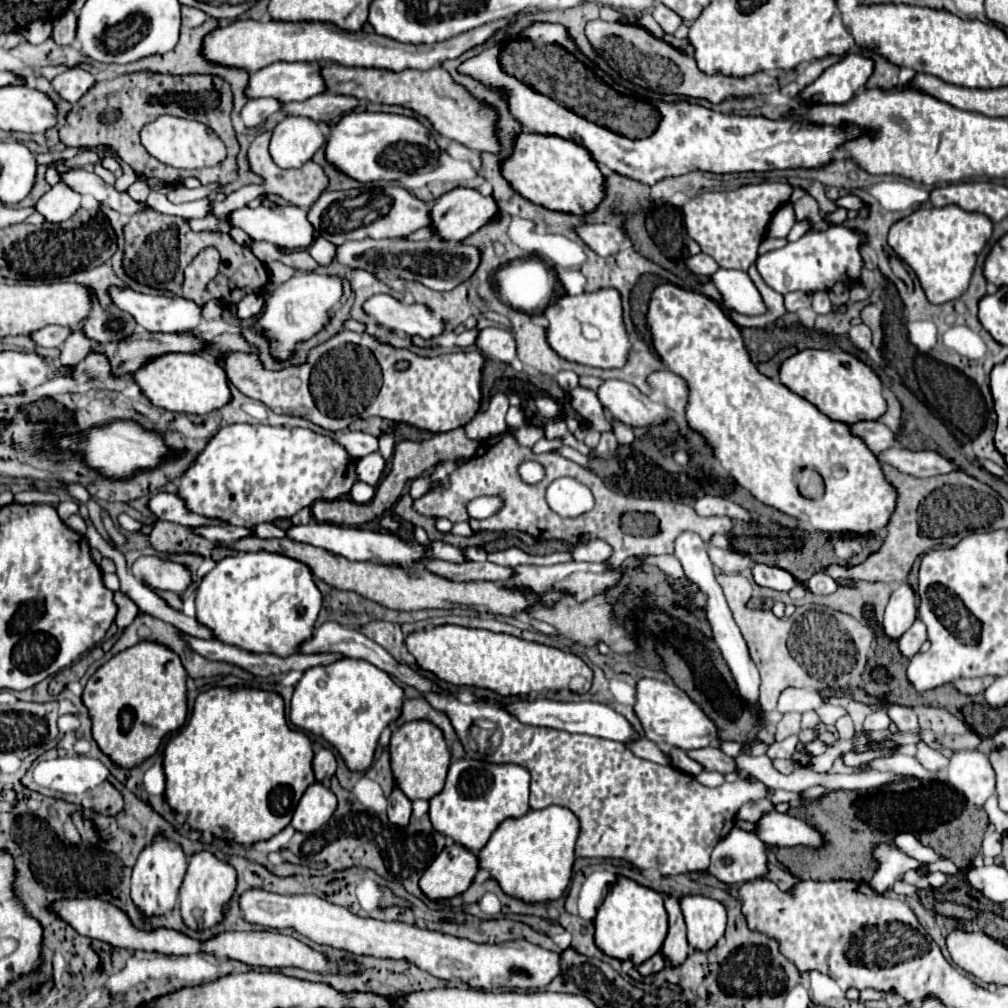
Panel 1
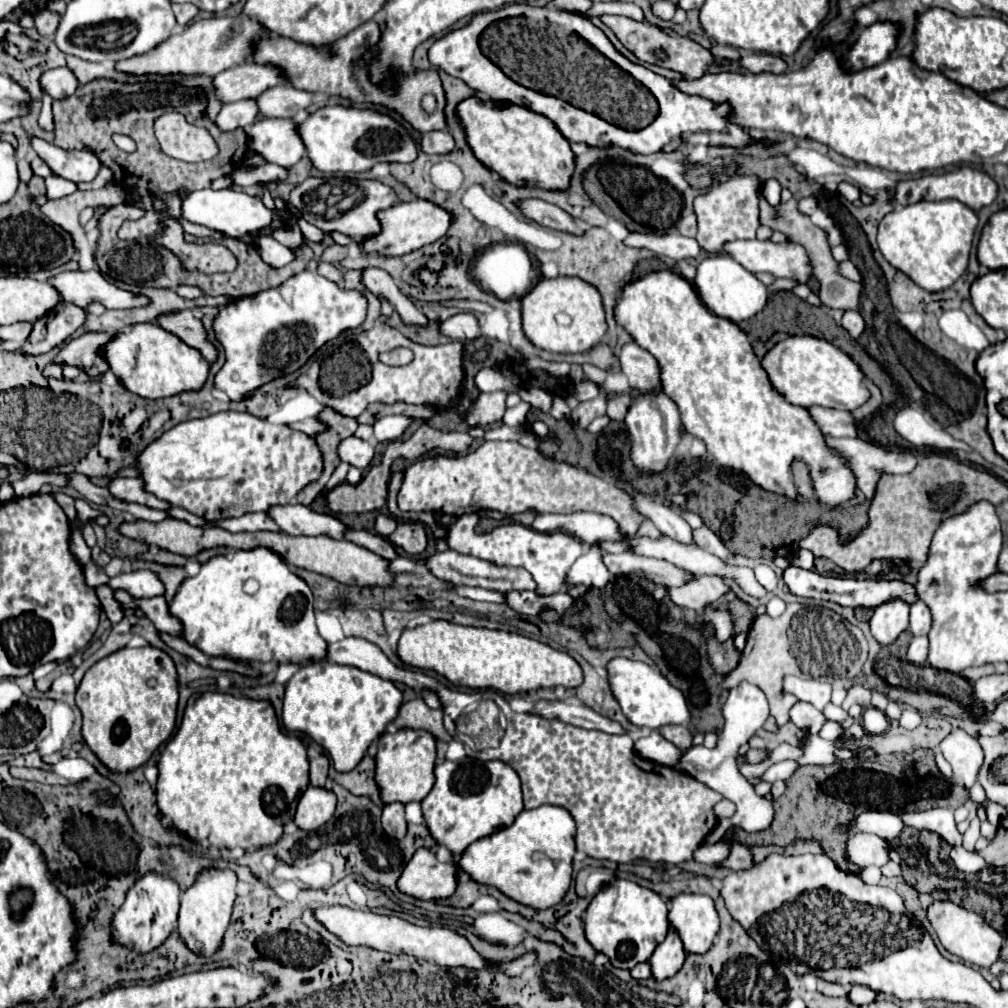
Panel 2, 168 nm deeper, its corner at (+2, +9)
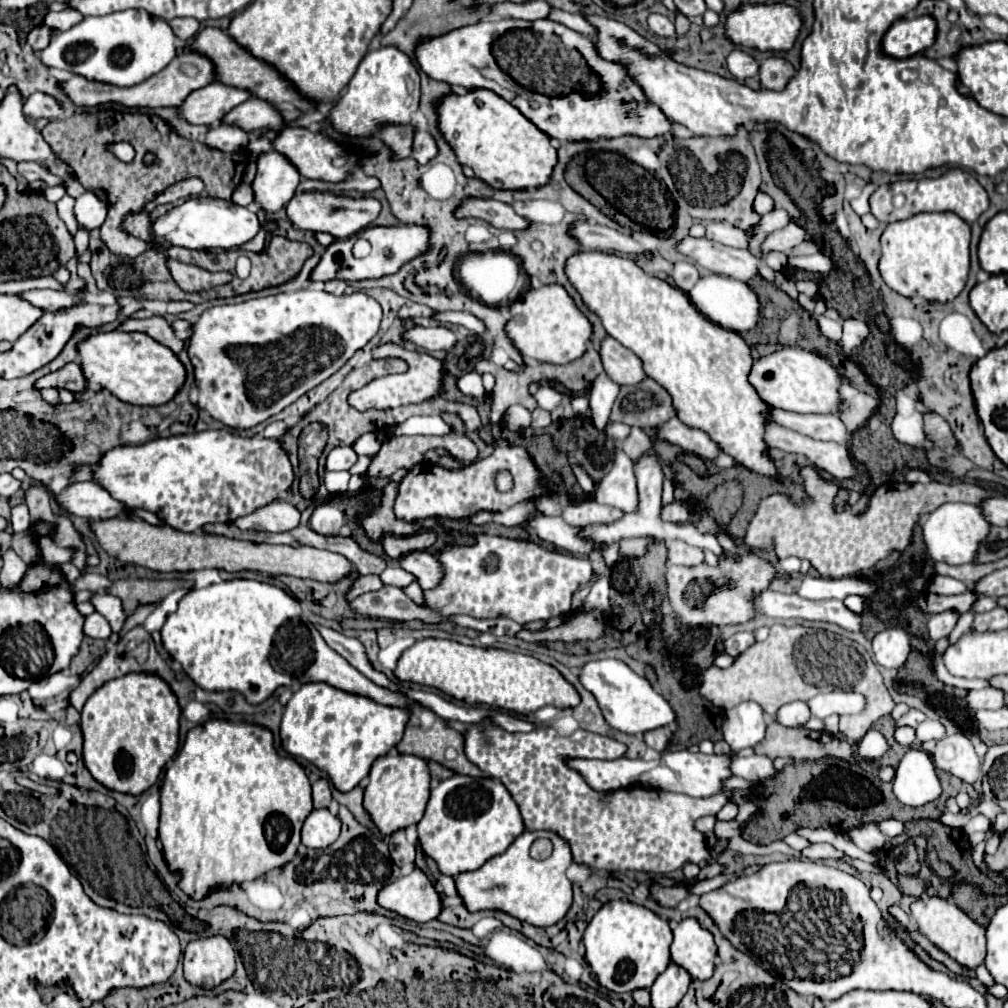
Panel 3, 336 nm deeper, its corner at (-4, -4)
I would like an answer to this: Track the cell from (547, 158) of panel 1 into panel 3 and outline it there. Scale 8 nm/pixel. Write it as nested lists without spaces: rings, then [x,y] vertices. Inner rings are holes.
[[[474,89],[464,95],[448,93],[436,103],[436,115],[438,129],[454,149],[458,161],[468,165],[474,175],[490,187],[528,189],[548,183],[556,165],[556,149],[550,137],[494,91]]]

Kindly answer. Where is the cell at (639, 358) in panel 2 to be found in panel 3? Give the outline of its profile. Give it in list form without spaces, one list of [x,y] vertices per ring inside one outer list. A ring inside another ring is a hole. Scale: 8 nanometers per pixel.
[[[610,335],[600,345],[600,359],[606,375],[618,385],[636,385],[646,377],[642,361]]]

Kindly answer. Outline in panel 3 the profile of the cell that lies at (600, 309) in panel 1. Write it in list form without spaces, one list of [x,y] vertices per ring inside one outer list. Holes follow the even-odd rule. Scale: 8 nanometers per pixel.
[[[542,285],[540,289],[528,289],[510,305],[512,319],[506,323],[506,333],[510,333],[510,341],[514,341],[514,347],[526,357],[536,359],[544,363],[570,363],[584,355],[586,345],[592,335],[592,325],[588,319],[576,309],[574,301],[568,297],[568,293],[560,285]]]

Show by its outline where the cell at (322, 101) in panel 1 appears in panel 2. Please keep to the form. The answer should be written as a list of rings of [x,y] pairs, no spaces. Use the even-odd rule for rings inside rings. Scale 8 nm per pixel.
[[[274,86],[256,98],[262,116],[294,118],[300,108],[308,108],[314,102],[312,92],[298,90],[294,86]]]

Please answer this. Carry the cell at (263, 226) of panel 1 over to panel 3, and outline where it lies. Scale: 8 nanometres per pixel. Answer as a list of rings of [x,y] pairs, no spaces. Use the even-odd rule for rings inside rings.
[[[194,197],[168,213],[158,217],[152,223],[152,235],[156,241],[164,241],[168,245],[186,247],[186,249],[236,249],[242,243],[250,241],[260,229],[258,217],[248,207],[240,207],[232,201],[218,201],[214,197]]]

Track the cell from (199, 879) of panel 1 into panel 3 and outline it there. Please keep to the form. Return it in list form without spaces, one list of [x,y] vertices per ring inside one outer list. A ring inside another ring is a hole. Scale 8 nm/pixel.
[[[222,935],[190,941],[184,951],[184,977],[188,983],[212,989],[234,975],[234,949]]]

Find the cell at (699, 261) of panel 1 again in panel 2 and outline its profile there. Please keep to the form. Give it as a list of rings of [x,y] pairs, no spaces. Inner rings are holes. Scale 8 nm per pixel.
[[[630,234],[624,244],[634,246],[634,248],[648,248],[656,254],[668,256],[676,262],[680,260],[696,260],[700,256],[700,246],[694,238],[688,236],[676,236],[676,234],[666,234],[666,236],[656,236],[656,234]]]

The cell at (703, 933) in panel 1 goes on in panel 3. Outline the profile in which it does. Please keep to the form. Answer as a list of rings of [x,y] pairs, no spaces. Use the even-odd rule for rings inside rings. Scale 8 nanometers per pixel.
[[[684,919],[672,927],[674,941],[670,947],[672,963],[684,967],[692,979],[706,981],[714,973],[716,945],[712,935],[696,919]]]

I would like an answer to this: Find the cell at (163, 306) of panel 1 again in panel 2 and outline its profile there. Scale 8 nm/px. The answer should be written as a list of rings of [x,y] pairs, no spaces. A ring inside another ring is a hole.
[[[98,270],[64,272],[50,278],[50,284],[60,292],[64,302],[74,302],[80,308],[92,302],[100,302],[104,308],[144,308],[150,304],[148,296],[114,286]]]

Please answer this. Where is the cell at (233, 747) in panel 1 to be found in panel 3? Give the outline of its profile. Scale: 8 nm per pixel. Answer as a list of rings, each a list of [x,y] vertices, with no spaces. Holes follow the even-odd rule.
[[[210,719],[194,729],[188,731],[186,741],[182,749],[176,753],[172,759],[172,765],[164,773],[164,783],[160,791],[160,803],[162,803],[162,815],[160,815],[160,829],[158,837],[162,841],[162,855],[172,873],[180,875],[178,887],[192,899],[200,901],[206,899],[208,893],[214,887],[228,887],[228,885],[242,885],[244,881],[254,881],[262,875],[266,875],[272,869],[280,869],[284,863],[294,857],[294,853],[300,847],[300,829],[304,819],[310,815],[312,807],[312,795],[310,795],[310,781],[304,773],[304,769],[290,757],[280,757],[272,745],[272,733],[268,729],[262,729],[258,725],[250,723],[230,723],[230,721],[220,721],[220,719]]]

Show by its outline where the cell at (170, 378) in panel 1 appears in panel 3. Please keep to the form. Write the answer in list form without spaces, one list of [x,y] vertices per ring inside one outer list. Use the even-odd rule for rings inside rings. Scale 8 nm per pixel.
[[[108,331],[88,335],[78,343],[78,363],[82,365],[82,375],[86,377],[86,381],[102,385],[114,397],[130,405],[168,403],[182,387],[186,377],[186,369],[174,355],[174,351],[156,343],[144,333]]]

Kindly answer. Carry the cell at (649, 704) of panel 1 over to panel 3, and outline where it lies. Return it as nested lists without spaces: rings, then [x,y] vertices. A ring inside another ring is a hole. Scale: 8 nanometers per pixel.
[[[618,659],[588,661],[586,665],[582,665],[578,679],[596,697],[596,701],[602,709],[602,715],[612,729],[634,735],[634,733],[658,729],[676,719],[676,715],[670,709],[670,705],[666,703],[666,699],[658,691],[654,691],[652,685],[644,677],[636,675],[626,663],[622,663]]]

